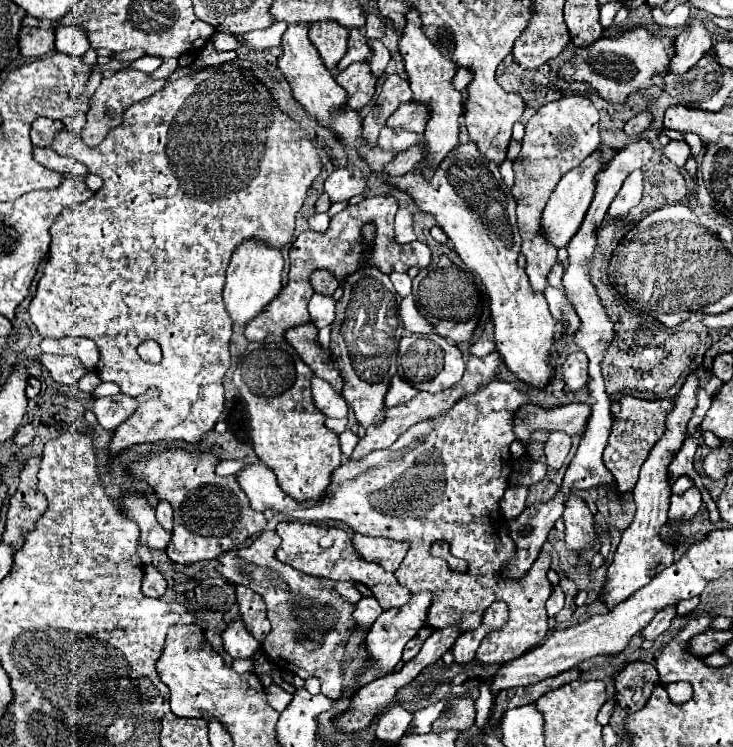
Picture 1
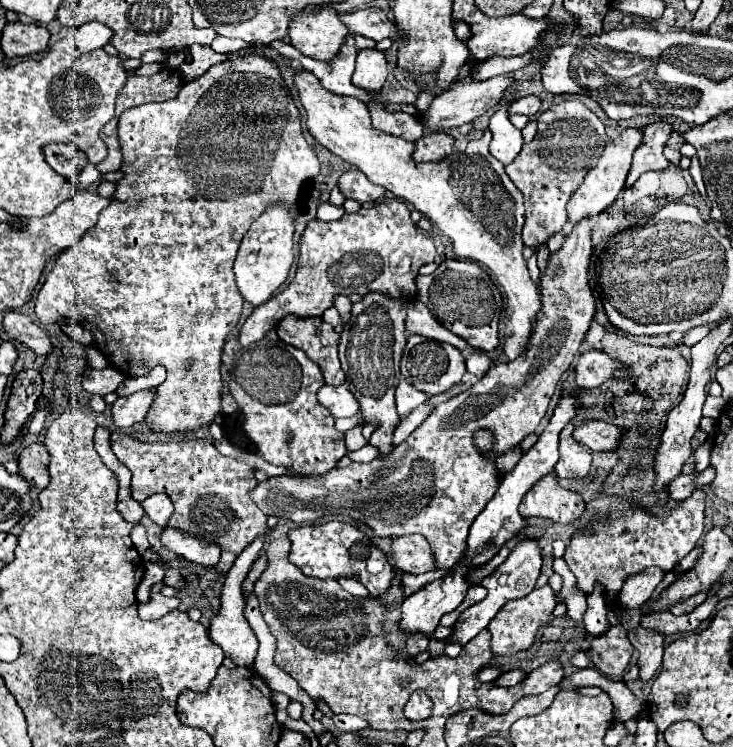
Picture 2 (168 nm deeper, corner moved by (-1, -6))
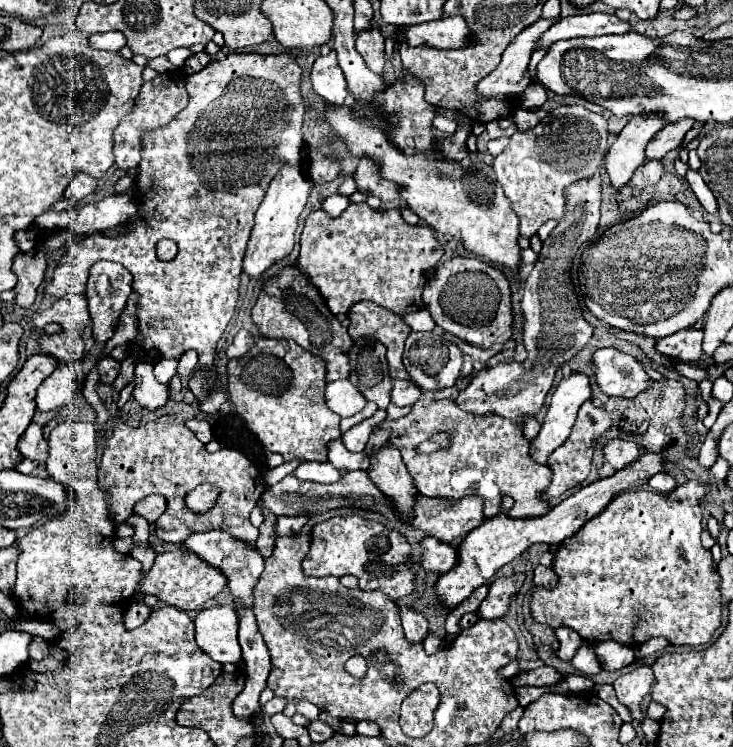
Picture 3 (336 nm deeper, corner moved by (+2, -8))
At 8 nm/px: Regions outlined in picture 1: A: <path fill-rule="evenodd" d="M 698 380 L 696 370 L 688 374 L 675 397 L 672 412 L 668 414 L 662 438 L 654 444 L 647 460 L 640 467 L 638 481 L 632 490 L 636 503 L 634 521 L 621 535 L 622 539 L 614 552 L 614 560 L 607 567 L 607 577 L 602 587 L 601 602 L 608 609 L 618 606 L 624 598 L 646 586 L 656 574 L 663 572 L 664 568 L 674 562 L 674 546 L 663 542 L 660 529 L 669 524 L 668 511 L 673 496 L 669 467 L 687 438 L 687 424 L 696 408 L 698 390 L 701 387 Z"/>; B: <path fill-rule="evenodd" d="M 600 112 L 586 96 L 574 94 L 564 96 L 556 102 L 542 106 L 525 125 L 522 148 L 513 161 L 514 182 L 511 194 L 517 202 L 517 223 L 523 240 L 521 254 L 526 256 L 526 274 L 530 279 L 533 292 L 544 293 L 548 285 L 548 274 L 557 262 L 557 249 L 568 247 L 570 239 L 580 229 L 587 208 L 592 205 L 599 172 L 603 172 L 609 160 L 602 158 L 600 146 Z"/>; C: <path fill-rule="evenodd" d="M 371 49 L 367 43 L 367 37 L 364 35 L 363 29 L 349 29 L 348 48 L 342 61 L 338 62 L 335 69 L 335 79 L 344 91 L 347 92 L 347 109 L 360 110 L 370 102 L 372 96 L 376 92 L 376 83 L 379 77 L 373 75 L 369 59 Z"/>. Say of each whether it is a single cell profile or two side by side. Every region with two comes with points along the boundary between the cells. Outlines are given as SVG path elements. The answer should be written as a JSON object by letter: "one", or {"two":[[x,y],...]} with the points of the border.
{"A":"one","B":{"two":[[598,148],[578,165],[570,169],[557,182],[540,215],[540,229],[557,248]]},"C":{"two":[[368,61],[362,60],[351,63],[340,71],[335,72]]}}

